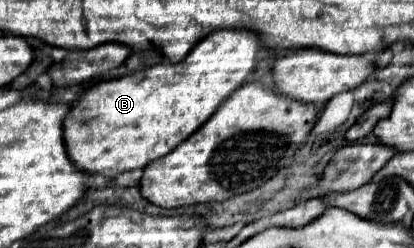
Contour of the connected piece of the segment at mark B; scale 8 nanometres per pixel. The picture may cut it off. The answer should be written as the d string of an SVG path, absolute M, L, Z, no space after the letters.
M223 29L215 31L203 41L199 41L193 51L177 65L159 63L141 71L127 73L119 79L99 81L97 85L85 89L71 111L63 119L63 141L67 155L73 165L89 175L103 175L115 179L119 173L131 169L143 169L153 159L159 159L183 143L191 133L195 133L237 87L255 69L255 57L261 49L261 41L253 31L245 29Z

